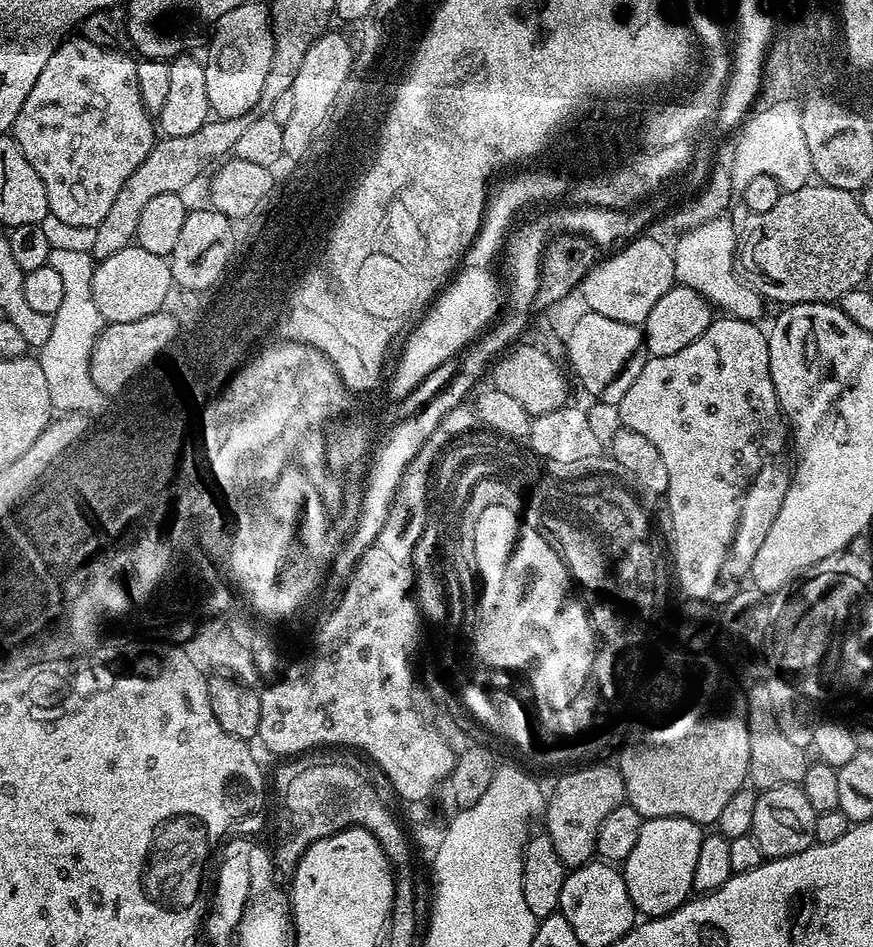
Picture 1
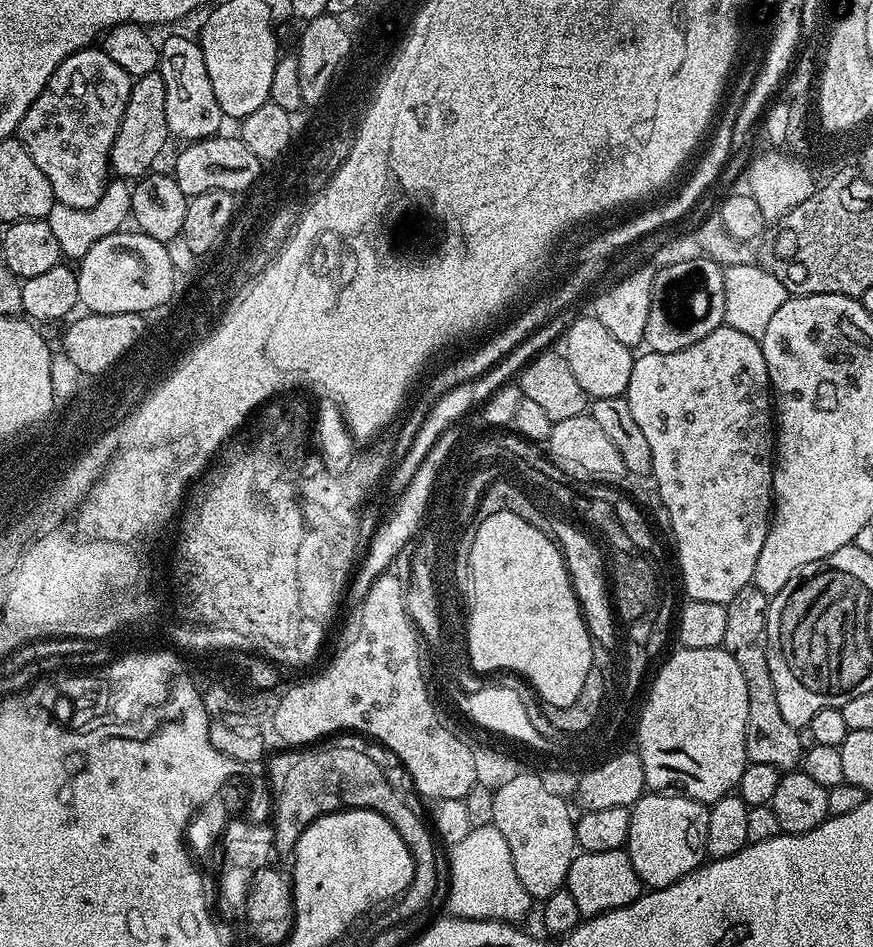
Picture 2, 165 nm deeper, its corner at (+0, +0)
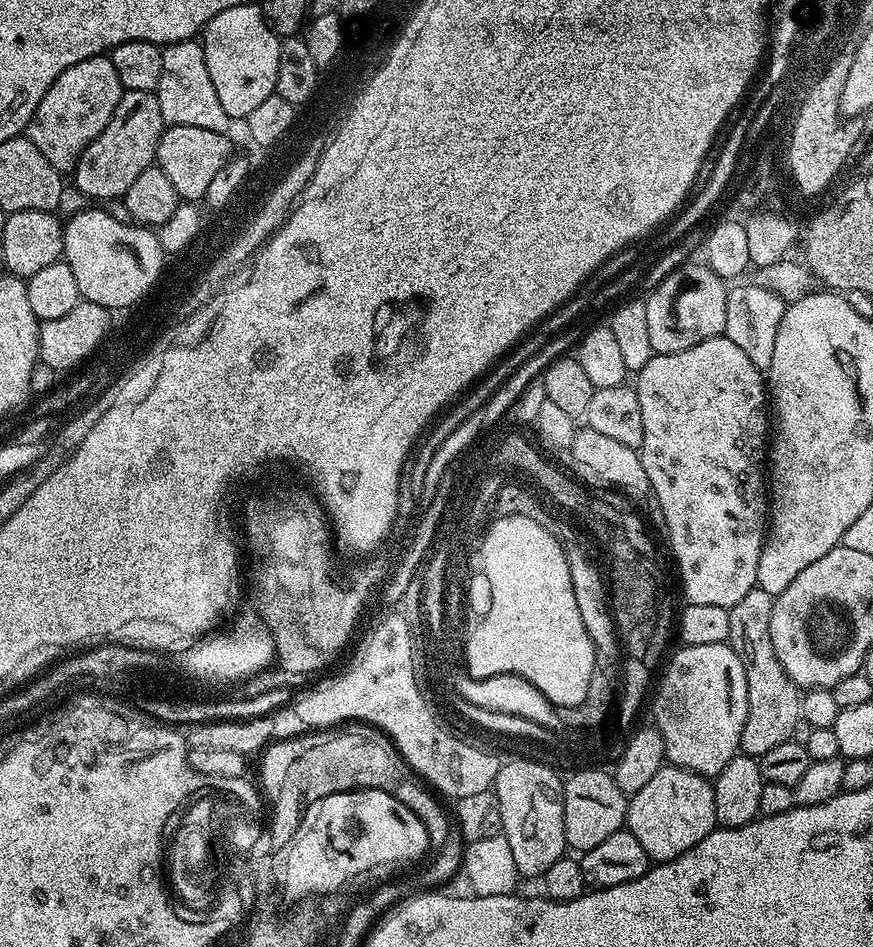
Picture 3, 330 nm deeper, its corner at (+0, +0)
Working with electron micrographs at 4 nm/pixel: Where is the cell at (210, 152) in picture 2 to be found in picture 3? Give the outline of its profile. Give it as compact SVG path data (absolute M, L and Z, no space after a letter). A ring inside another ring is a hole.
M167 125L158 142L155 167L166 174L170 186L180 195L181 201L200 202L204 200L206 190L210 190L210 182L226 166L226 162L234 155L229 137L223 132L202 130L198 126Z

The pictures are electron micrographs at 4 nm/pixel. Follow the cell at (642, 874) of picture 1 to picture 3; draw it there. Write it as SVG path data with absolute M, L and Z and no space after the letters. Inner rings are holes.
M665 766L654 774L654 778L650 778L650 782L646 782L646 786L642 786L642 790L631 793L626 828L634 834L634 838L638 838L649 861L663 862L678 858L716 831L718 825L712 785L711 779L696 772Z

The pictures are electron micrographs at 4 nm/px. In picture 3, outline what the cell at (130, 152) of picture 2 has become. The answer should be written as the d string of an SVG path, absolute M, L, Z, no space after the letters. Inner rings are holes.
M126 90L120 96L106 130L82 150L70 180L74 187L89 201L119 201L130 190L130 185L142 174L142 170L156 163L158 142L162 138L166 125L162 118L162 106L158 106L155 92L146 90Z

